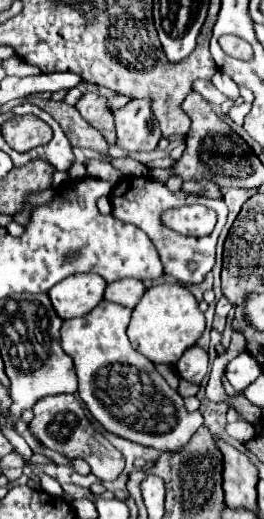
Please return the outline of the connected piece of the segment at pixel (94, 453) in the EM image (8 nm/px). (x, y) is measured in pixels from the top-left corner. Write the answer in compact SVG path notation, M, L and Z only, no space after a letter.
M66 393L66 395L44 397L32 409L34 409L34 419L30 421L30 431L46 447L50 447L70 459L74 459L74 457L84 459L92 467L92 473L102 481L114 481L122 473L124 455L100 431L96 431L92 427L92 423L88 421L88 417L84 413L82 403L74 395Z

